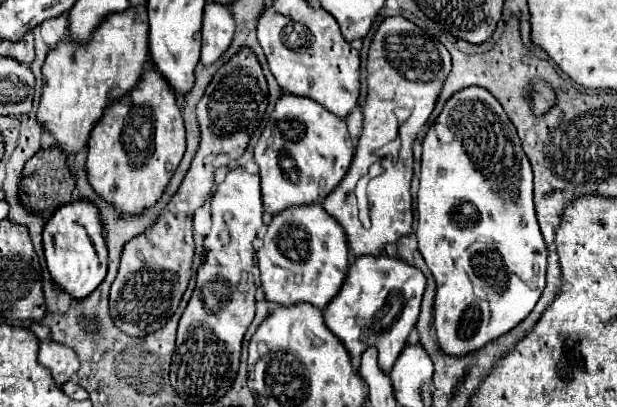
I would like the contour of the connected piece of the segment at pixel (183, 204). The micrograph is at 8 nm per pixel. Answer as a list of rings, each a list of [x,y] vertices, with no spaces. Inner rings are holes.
[[[242,47],[212,77],[196,107],[196,117],[200,125],[200,147],[192,159],[188,175],[180,183],[176,195],[172,195],[172,199],[168,201],[166,211],[162,211],[144,233],[130,239],[122,249],[120,269],[110,289],[110,315],[120,331],[134,337],[144,337],[148,333],[158,331],[176,311],[192,275],[190,265],[194,257],[194,209],[198,209],[210,197],[210,191],[214,187],[214,171],[222,165],[228,165],[244,153],[250,135],[256,131],[266,111],[266,97],[268,87],[262,67],[256,55],[248,51],[248,47]],[[142,273],[174,277],[138,277]]]

